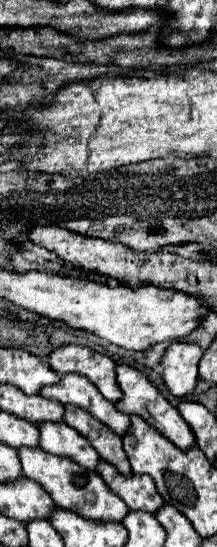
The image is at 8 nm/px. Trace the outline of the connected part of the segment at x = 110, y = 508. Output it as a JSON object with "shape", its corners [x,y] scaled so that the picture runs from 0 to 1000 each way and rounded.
{"shape":[[[88,819],[88,837],[106,848],[106,867],[171,881],[207,899],[235,907],[263,929],[327,932],[401,951],[447,951],[447,954],[567,954],[567,943],[585,943],[594,929],[530,907],[512,896],[493,896],[493,885],[475,885],[475,874],[438,863],[401,863],[373,856],[355,845],[281,834],[217,830],[189,819]]]}

